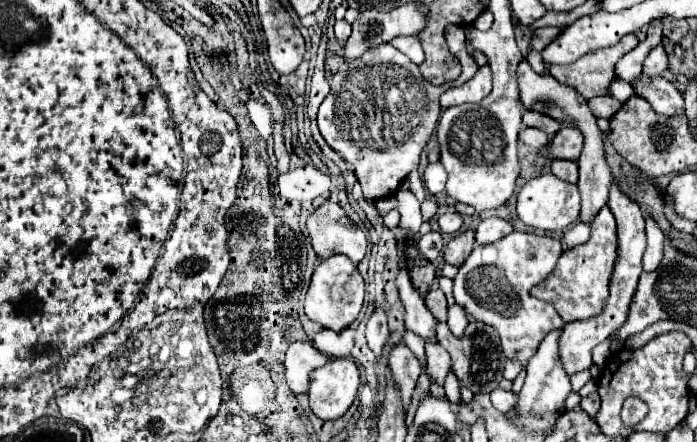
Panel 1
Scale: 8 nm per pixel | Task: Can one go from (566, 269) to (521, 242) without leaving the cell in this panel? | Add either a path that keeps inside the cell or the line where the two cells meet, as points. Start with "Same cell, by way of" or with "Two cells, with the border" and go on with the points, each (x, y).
Two cells, with the border (564, 249), (556, 268), (541, 283), (532, 287), (530, 295), (553, 305), (565, 324)

